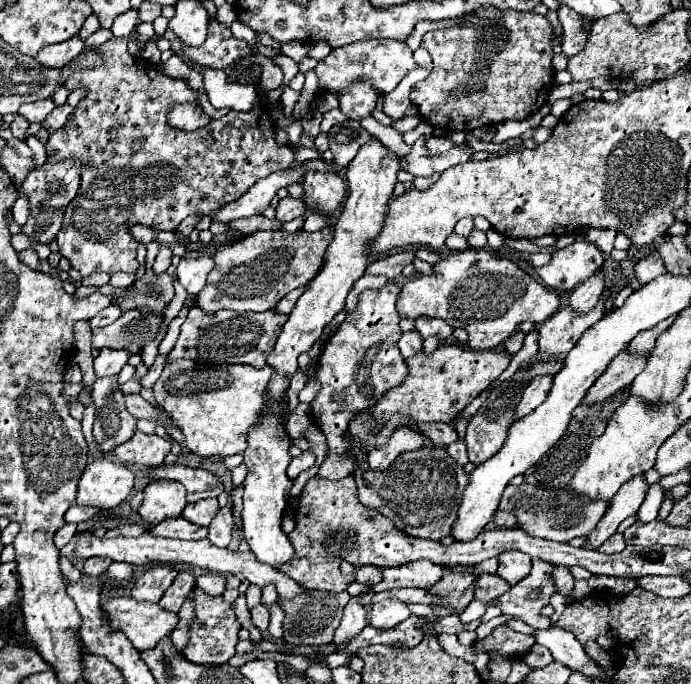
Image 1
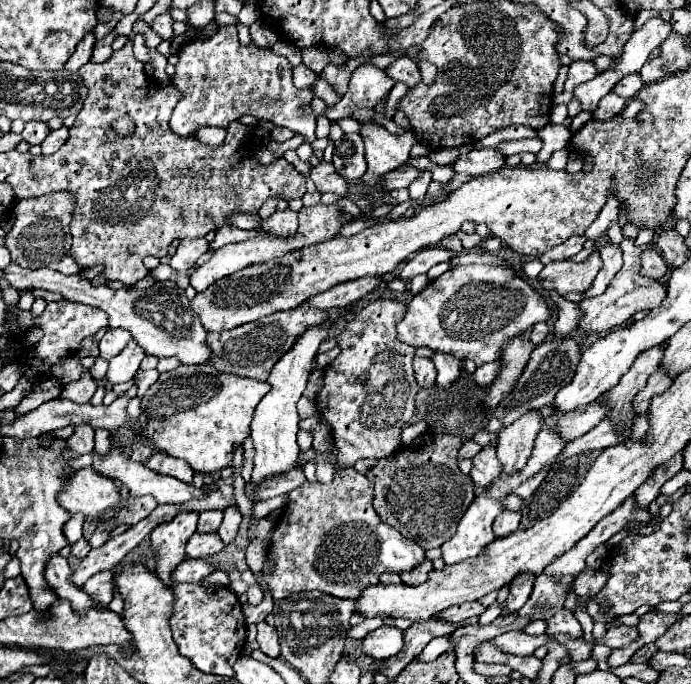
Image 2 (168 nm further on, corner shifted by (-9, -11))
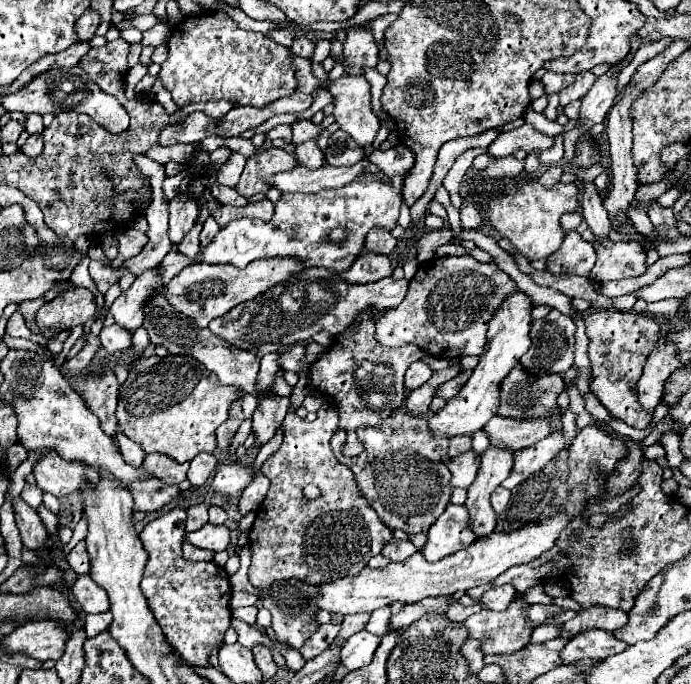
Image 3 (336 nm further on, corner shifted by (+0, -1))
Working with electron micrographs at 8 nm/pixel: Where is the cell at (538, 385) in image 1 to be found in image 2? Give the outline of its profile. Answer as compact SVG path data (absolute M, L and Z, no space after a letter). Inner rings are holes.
M528 411L500 433L496 457L502 465L504 475L514 475L524 469L526 461L530 459L534 439L540 431L540 423L542 417L538 415L538 411Z

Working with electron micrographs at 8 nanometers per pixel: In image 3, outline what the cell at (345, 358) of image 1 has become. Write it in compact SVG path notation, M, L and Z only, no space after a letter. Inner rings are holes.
M361 313L357 321L351 325L355 331L347 329L333 345L309 367L309 379L313 389L329 397L339 415L339 427L347 433L343 454L354 457L363 452L363 444L359 441L357 427L379 425L385 417L391 417L397 409L401 409L405 401L405 385L403 375L407 367L423 357L423 351L417 345L401 345L401 347L383 347L377 345L375 339L375 313Z

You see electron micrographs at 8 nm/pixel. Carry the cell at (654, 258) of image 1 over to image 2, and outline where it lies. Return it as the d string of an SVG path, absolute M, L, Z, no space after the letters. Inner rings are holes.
M644 249L642 251L642 263L640 263L640 275L652 277L652 279L662 279L668 271L668 265L664 259L654 251L654 249Z

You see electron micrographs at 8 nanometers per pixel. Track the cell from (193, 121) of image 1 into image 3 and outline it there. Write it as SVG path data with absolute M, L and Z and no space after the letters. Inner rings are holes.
M225 11L185 17L173 27L167 49L169 57L161 65L161 81L179 107L195 101L227 99L233 105L263 109L297 91L295 67L289 61L287 47L271 41L263 33L239 29Z

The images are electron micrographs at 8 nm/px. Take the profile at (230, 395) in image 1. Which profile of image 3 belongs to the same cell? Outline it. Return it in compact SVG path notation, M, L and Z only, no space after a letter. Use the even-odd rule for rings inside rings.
M151 355L135 363L135 371L129 373L127 381L119 389L119 405L117 405L117 421L121 431L135 443L143 447L145 453L165 453L173 457L177 463L191 461L197 453L213 453L217 447L217 427L229 419L231 405L241 397L241 389L227 387L217 381L215 373L209 373L205 365L187 355L167 355L157 357Z

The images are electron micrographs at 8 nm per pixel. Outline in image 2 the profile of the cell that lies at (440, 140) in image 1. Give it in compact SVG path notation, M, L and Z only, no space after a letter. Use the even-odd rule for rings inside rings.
M472 149L470 153L460 155L460 159L452 165L456 173L466 173L470 177L480 177L486 173L494 173L506 165L506 155L498 149Z

